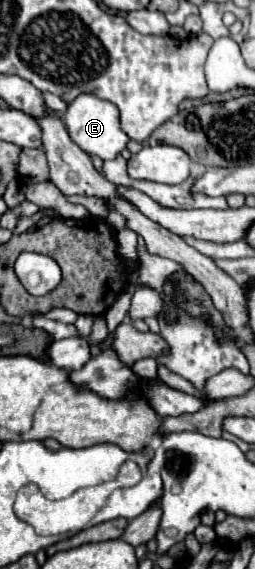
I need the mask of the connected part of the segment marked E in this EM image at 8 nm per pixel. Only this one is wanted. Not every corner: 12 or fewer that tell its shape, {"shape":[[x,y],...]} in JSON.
{"shape":[[80,94],[64,122],[74,144],[104,162],[128,144],[118,108]]}

